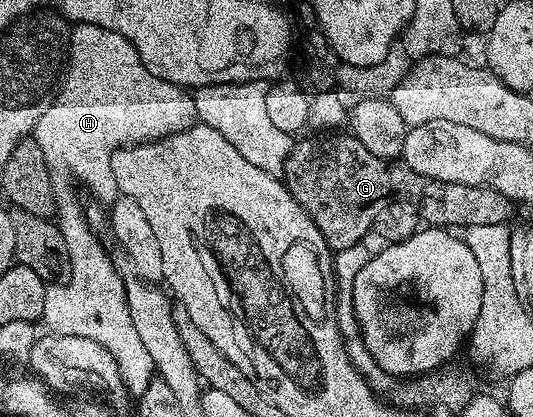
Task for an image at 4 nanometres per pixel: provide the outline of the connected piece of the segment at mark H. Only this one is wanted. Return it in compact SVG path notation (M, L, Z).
M75 25L70 31L70 61L66 67L66 72L62 80L61 87L54 102L48 108L48 112L44 112L44 116L40 116L40 120L36 124L32 137L40 144L40 152L44 152L44 160L48 160L48 168L50 174L54 178L54 193L58 195L58 208L56 211L56 225L59 232L64 236L64 244L68 244L68 260L72 264L72 276L63 286L47 285L46 295L44 296L44 312L41 321L46 322L45 329L51 334L59 334L60 336L84 336L88 340L96 340L101 342L102 346L108 350L116 360L118 365L118 373L122 376L125 389L132 392L131 395L137 396L144 392L144 388L148 388L148 384L155 377L156 369L152 356L148 354L148 348L144 348L144 344L140 340L139 333L136 332L136 324L132 322L132 316L128 310L128 300L126 299L126 284L123 275L118 275L118 270L114 267L114 262L110 259L110 254L104 247L98 243L99 235L93 226L90 225L87 215L82 215L82 206L78 203L78 198L74 195L74 190L66 181L69 178L75 178L82 186L87 186L92 193L98 198L107 198L107 200L115 197L118 185L112 176L112 156L116 151L128 147L138 146L140 143L154 141L156 139L166 138L168 135L174 135L176 132L186 130L189 126L195 125L196 115L194 112L194 99L181 86L174 86L171 82L165 82L160 77L155 76L150 69L147 68L143 61L140 60L138 49L131 44L123 34L112 32L111 29L100 28L99 26Z

